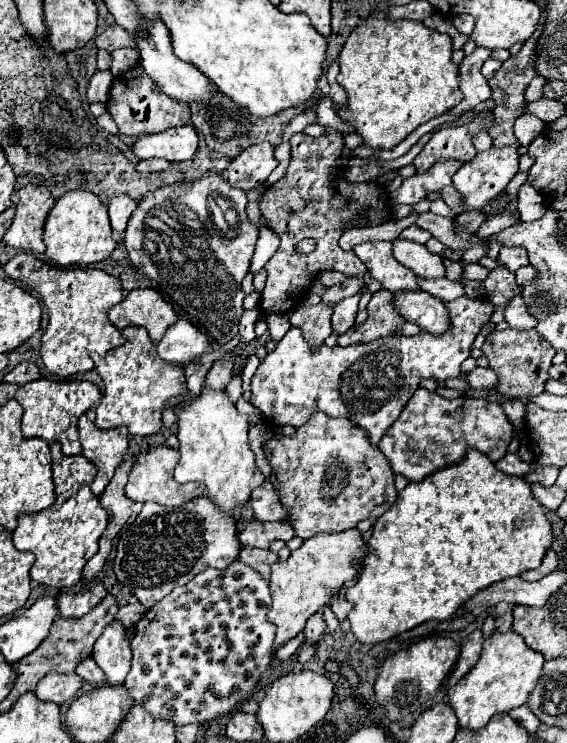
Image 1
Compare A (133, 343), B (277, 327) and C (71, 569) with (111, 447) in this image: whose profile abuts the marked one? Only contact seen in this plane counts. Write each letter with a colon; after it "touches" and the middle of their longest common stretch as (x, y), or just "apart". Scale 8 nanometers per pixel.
A: touches (112, 428)
B: apart
C: touches (94, 476)

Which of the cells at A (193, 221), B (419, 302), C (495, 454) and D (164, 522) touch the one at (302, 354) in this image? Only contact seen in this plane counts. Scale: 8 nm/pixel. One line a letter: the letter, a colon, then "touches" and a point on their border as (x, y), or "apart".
A: apart
B: touches (449, 323)
C: touches (398, 416)
D: apart

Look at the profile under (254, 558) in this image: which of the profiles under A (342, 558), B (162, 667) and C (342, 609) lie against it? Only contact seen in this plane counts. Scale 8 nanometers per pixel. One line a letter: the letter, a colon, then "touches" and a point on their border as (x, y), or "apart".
A: touches (271, 565)
B: touches (249, 565)
C: apart

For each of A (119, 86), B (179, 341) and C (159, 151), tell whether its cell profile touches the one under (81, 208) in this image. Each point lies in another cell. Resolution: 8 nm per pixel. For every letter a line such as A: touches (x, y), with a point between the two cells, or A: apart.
A: apart
B: apart
C: apart

